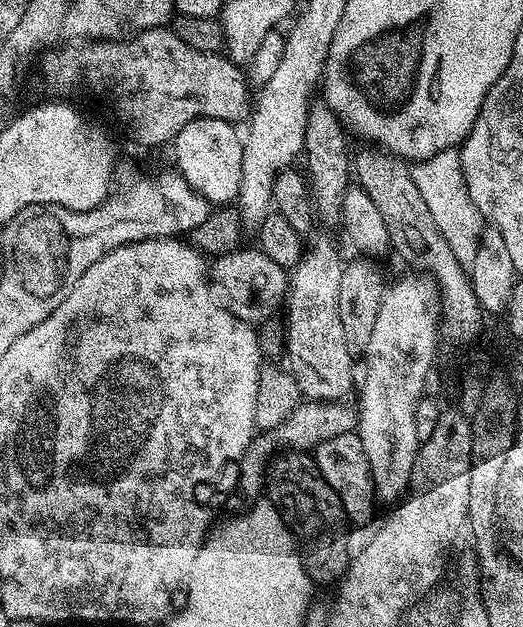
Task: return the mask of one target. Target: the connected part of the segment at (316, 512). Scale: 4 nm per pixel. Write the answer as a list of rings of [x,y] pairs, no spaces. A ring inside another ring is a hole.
[[[286,451],[286,453],[281,457],[281,455],[275,456],[273,460],[271,460],[267,470],[266,470],[266,480],[264,482],[264,493],[268,498],[271,505],[277,505],[282,518],[285,519],[286,524],[289,525],[291,533],[294,534],[294,544],[298,546],[298,554],[302,556],[302,566],[304,567],[304,571],[310,576],[311,582],[315,586],[318,585],[330,585],[335,581],[335,583],[341,582],[344,576],[347,574],[347,570],[350,567],[350,563],[352,560],[352,548],[350,549],[350,533],[346,530],[348,528],[348,520],[346,517],[345,509],[341,505],[340,495],[336,493],[328,485],[328,483],[321,477],[320,471],[317,469],[317,463],[314,461],[313,456],[309,452],[306,451]]]

